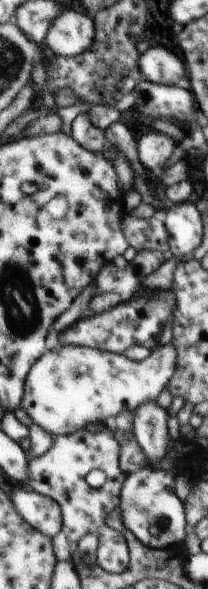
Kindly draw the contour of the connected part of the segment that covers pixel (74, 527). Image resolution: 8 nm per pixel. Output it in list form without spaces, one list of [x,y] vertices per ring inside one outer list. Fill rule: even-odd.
[[[113,426],[104,427],[99,432],[83,429],[67,435],[55,435],[53,438],[52,446],[46,454],[30,458],[25,483],[35,492],[53,498],[61,508],[63,526],[52,539],[58,561],[70,561],[78,548],[79,540],[87,534],[97,533],[100,537],[98,564],[106,572],[123,573],[130,562],[129,547],[123,534],[105,523],[109,514],[119,507],[125,480],[125,475],[120,470],[120,445],[115,439]],[[92,470],[101,470],[106,474],[105,484],[101,488],[93,488],[86,482],[86,476]]]

